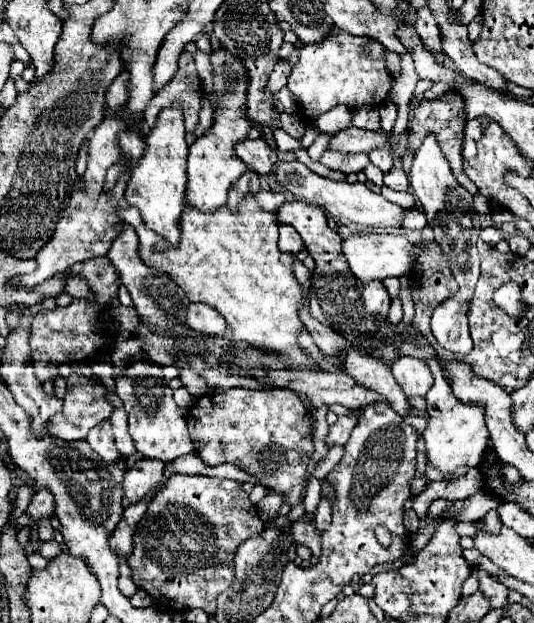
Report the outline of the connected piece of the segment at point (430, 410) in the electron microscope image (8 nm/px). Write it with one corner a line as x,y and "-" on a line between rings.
429,360
427,364
435,376
435,384
425,396
429,424
421,436
427,444
429,462
435,468
439,468
445,476
453,474
453,478
457,478
457,476
463,476
471,468
481,464
485,444
489,442
489,430
485,426
485,408
483,408
483,404
465,404
465,402
457,400
449,388
447,380
443,378
437,362

